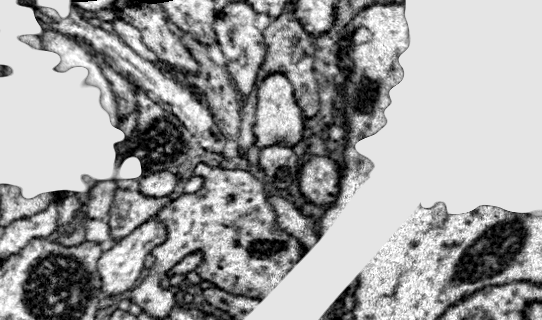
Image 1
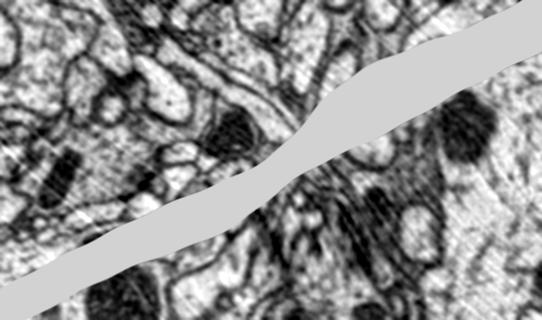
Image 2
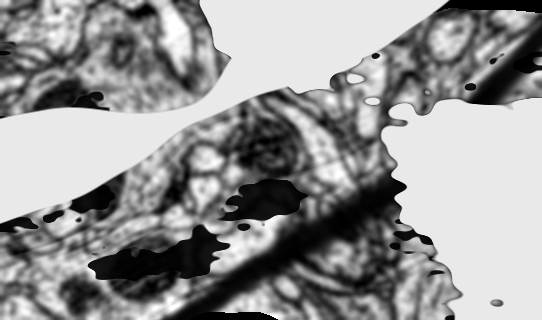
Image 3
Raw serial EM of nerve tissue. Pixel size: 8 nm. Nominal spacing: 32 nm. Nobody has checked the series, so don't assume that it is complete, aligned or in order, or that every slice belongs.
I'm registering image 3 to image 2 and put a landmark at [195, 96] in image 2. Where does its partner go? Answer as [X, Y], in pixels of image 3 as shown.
[199, 37]

